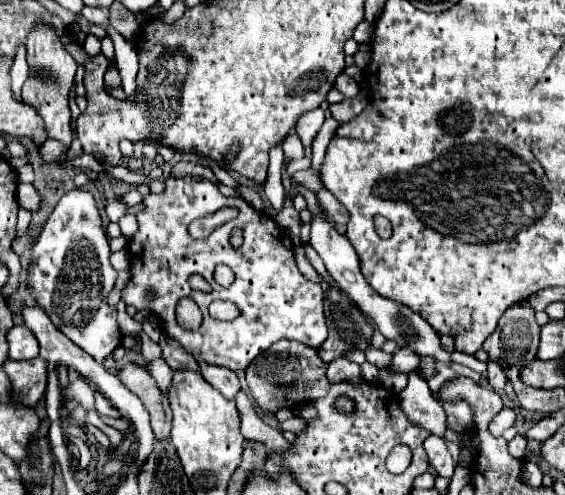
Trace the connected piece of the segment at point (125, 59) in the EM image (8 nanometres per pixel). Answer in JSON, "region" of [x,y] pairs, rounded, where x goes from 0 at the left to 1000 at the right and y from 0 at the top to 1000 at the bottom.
{"region":[[[188,40],[181,55],[188,61],[189,73],[200,81],[204,89],[204,113],[207,113],[207,141],[211,141],[211,154],[214,154],[214,166],[218,166],[218,178],[221,178],[221,190],[239,190],[239,154],[242,154],[242,101],[235,89],[221,85],[218,73],[196,55],[193,42]]]}

